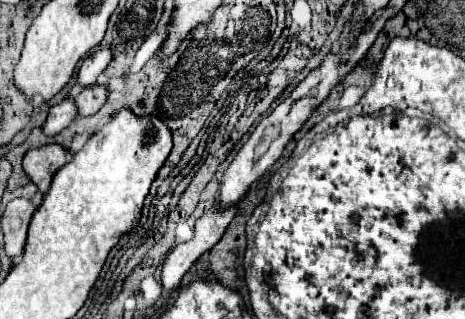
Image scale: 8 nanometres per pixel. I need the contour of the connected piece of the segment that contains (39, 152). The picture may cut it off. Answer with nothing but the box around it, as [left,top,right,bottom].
[23,142,69,194]

